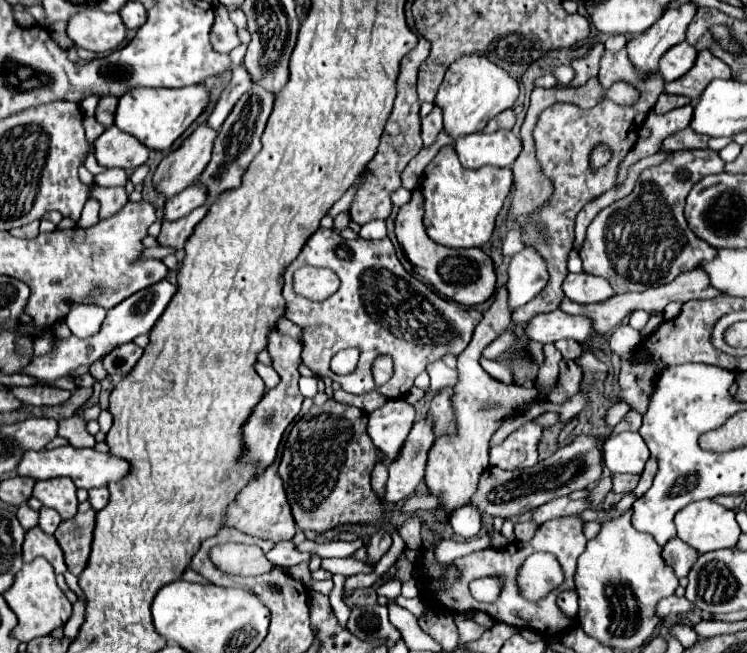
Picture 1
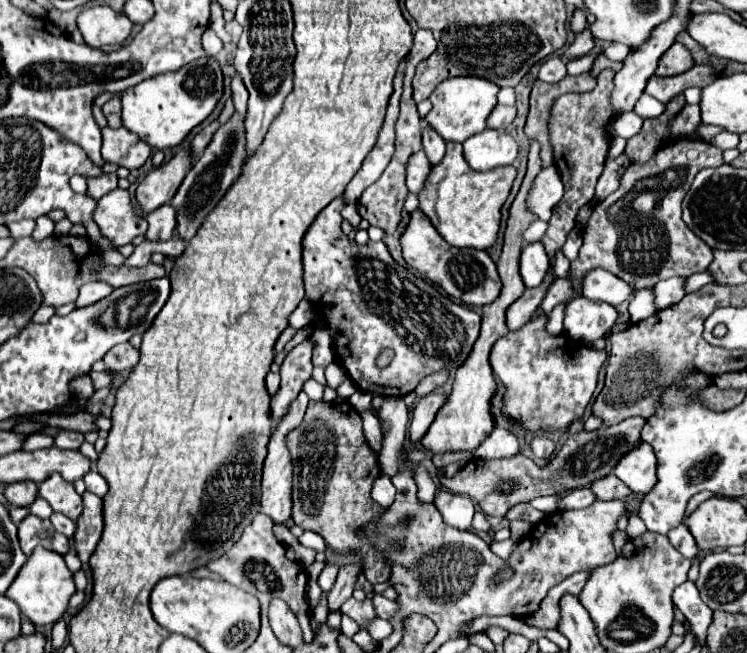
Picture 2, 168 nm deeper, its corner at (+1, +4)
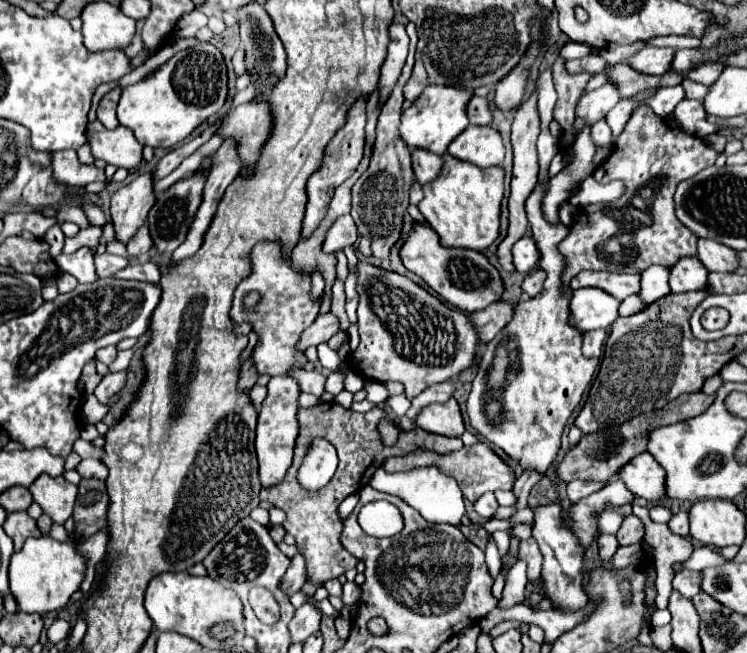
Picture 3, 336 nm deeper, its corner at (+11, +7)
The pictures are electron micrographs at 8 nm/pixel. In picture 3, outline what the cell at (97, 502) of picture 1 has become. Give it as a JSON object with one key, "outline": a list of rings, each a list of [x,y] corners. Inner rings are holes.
{"outline":[[[82,459],[80,465],[76,467],[76,471],[84,477],[84,479],[100,479],[104,481],[108,477],[108,469],[100,459]]]}

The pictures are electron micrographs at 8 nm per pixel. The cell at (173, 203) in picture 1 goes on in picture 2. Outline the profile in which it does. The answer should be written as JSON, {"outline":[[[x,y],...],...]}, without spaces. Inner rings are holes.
{"outline":[[[164,204],[158,208],[158,212],[152,212],[146,216],[148,220],[148,230],[144,234],[146,240],[156,242],[156,240],[170,240],[174,236],[174,224],[176,224],[176,212],[170,204]]]}

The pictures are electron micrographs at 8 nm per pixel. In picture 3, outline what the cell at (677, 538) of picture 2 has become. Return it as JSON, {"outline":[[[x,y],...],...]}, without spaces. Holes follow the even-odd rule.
{"outline":[[[684,511],[676,513],[676,515],[670,519],[668,527],[670,527],[670,531],[672,531],[674,535],[688,537],[688,513],[684,513]]]}

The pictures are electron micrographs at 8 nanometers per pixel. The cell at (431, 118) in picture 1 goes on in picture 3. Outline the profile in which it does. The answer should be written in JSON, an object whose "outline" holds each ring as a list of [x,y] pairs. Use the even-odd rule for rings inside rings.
{"outline":[[[416,149],[412,151],[412,167],[414,167],[414,177],[420,181],[420,185],[430,183],[436,173],[442,169],[442,157],[428,153],[426,149]]]}

